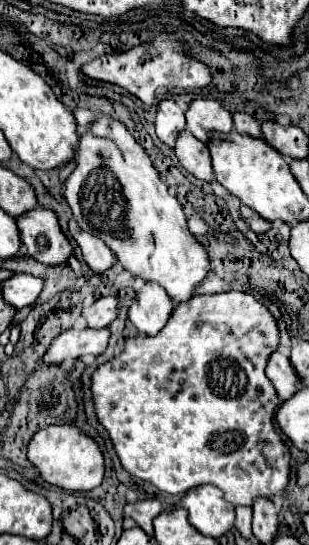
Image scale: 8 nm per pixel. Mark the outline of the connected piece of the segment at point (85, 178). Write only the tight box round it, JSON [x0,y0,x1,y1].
[64,115,210,305]

